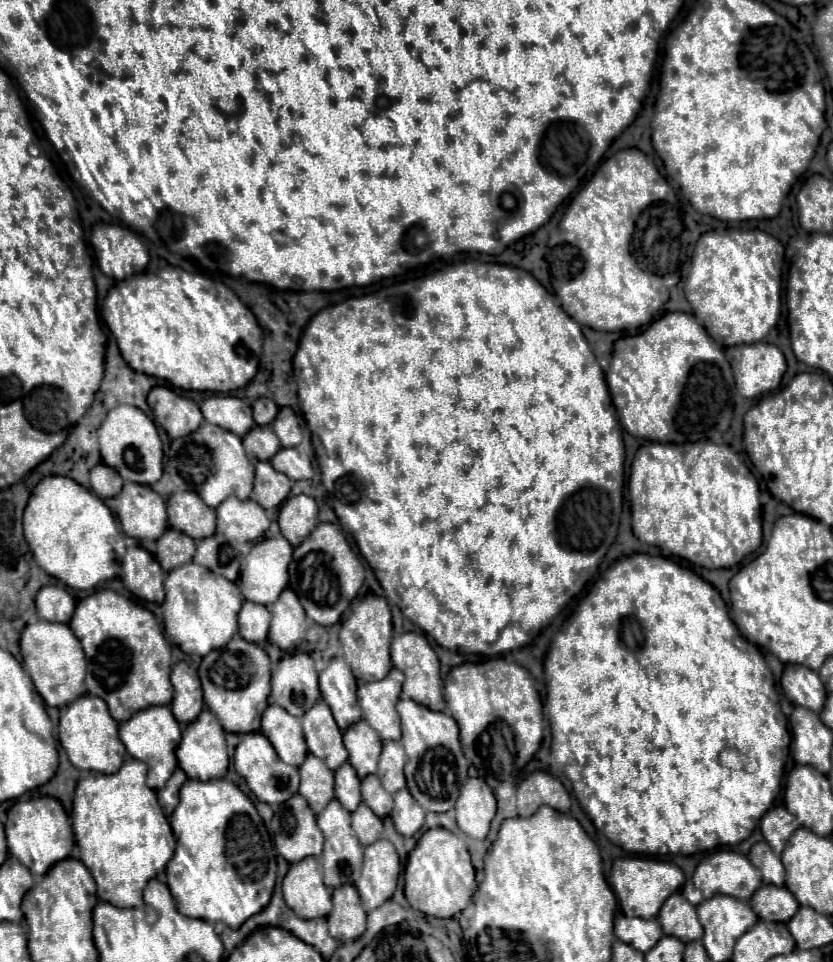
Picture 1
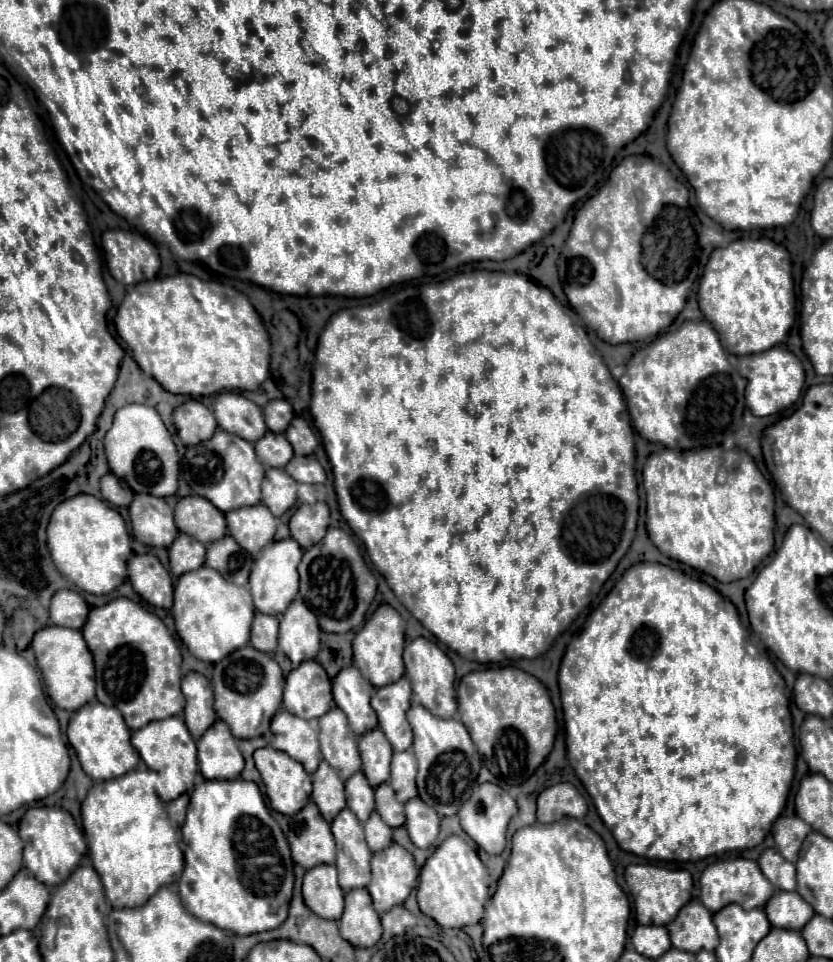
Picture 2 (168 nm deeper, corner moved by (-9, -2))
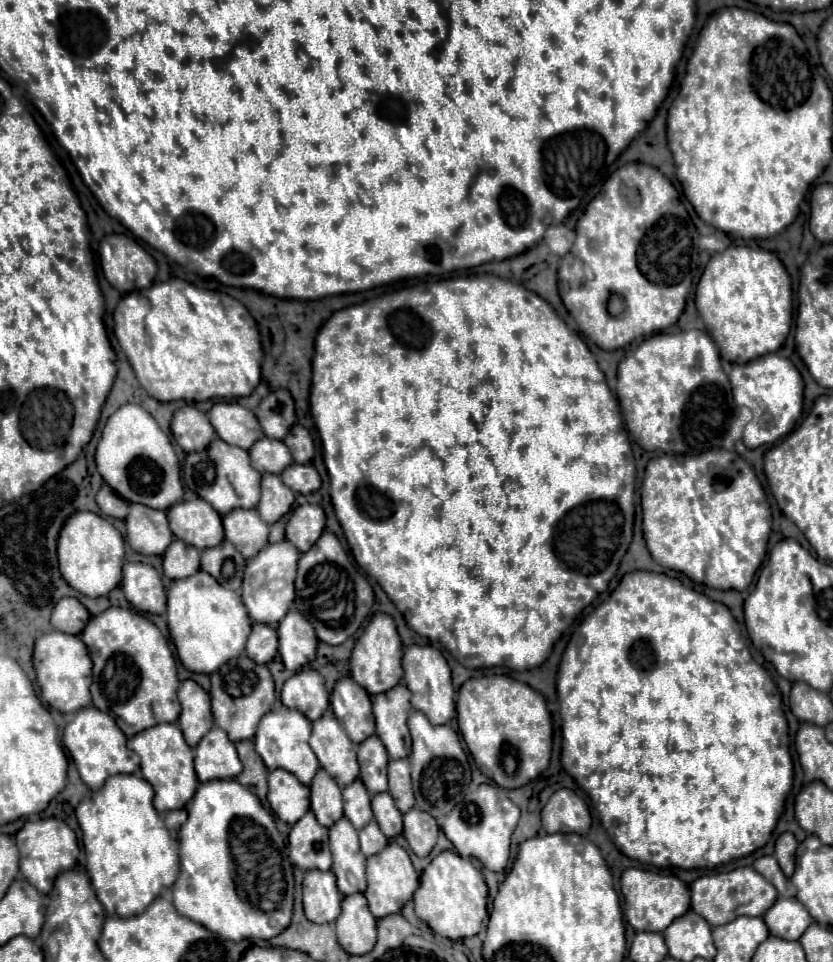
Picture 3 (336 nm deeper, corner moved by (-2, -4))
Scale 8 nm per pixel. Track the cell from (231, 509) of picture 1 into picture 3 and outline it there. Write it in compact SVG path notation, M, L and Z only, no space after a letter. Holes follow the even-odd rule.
M232 510L226 516L222 516L224 534L226 538L236 546L236 550L244 558L256 556L260 548L268 544L268 530L270 526L260 518L260 514L252 510Z

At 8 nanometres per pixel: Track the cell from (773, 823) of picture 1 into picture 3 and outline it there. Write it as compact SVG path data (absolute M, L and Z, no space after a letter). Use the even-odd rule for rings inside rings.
M784 832L784 834L780 834L780 836L776 838L774 856L776 856L782 872L784 872L788 878L790 878L792 872L794 872L794 864L796 864L794 852L796 852L796 846L798 846L798 842L796 842L796 838L794 838L792 832Z

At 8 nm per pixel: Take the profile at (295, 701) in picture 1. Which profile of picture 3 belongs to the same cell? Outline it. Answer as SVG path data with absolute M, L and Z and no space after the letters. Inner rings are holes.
M310 666L302 668L284 682L280 698L286 708L298 710L310 720L320 718L328 710L328 690L324 686L324 676Z

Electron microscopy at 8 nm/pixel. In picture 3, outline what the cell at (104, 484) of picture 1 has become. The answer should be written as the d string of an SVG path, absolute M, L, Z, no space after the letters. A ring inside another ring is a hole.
M102 484L100 492L96 494L96 502L106 516L114 516L114 518L124 518L130 508L130 502L120 498L112 488L108 488L108 484Z

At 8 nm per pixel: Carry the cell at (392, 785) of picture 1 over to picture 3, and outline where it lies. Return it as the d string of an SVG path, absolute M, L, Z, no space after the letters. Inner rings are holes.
M390 760L388 762L388 792L396 802L396 808L404 814L414 808L414 794L410 784L410 760Z

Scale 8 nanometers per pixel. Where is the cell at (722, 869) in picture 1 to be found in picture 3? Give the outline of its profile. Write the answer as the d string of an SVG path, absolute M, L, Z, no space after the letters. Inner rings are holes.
M750 866L734 868L730 872L700 876L690 884L690 892L692 892L692 910L700 912L700 916L704 916L710 926L726 924L728 920L734 920L736 916L742 914L762 916L778 898L776 888L772 888L772 884L768 884L768 880L764 880L764 876L760 876Z

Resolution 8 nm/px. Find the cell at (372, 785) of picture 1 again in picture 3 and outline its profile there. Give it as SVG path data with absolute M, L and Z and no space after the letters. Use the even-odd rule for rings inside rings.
M380 792L372 796L372 812L374 812L374 820L380 824L380 830L388 838L402 834L402 814L394 806L394 800L388 792Z

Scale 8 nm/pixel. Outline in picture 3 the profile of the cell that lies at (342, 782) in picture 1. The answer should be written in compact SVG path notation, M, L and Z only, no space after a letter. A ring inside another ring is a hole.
M356 778L342 790L342 796L344 796L344 816L352 822L356 830L364 828L364 824L372 820L370 794L364 788L364 784L360 784L360 780Z

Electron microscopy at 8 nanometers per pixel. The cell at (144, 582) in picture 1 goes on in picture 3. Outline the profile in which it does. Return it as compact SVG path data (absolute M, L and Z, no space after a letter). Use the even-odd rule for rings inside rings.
M126 562L122 590L126 600L140 612L166 612L166 592L160 574L144 562Z

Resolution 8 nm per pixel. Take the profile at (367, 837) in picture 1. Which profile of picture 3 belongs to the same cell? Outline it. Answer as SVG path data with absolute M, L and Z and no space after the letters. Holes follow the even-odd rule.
M374 820L360 830L360 848L362 848L362 852L364 852L366 856L372 856L372 854L380 852L388 842L390 842L390 840L382 834L380 826L378 826Z

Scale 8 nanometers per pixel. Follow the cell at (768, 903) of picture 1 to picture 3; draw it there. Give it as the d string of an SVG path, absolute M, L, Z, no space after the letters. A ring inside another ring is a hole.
M780 896L762 918L770 934L784 940L798 940L812 922L812 916L808 916L808 910L796 898L784 896Z

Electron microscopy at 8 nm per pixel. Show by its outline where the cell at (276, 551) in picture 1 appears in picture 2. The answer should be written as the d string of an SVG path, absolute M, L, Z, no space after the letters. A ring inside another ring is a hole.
M293 538L271 542L271 544L267 544L263 548L259 558L255 560L255 566L251 568L251 578L249 578L251 596L253 596L257 612L277 616L283 610L287 610L287 606L293 602L293 598L299 592L297 566L301 562L301 556L303 556L303 550L301 550L301 546Z

